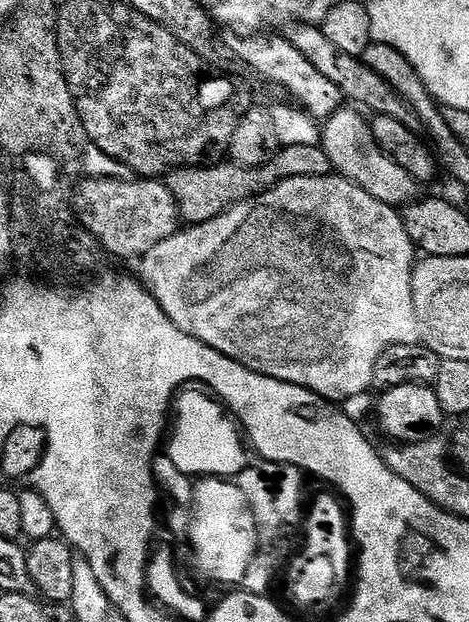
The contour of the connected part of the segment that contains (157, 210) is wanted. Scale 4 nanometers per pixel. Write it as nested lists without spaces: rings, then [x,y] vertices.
[[[86,177],[85,182],[76,183],[71,205],[78,222],[87,232],[97,237],[102,251],[114,254],[117,258],[140,259],[159,240],[176,234],[179,229],[179,215],[175,196],[171,196],[168,185],[161,180],[132,180],[123,178]]]

